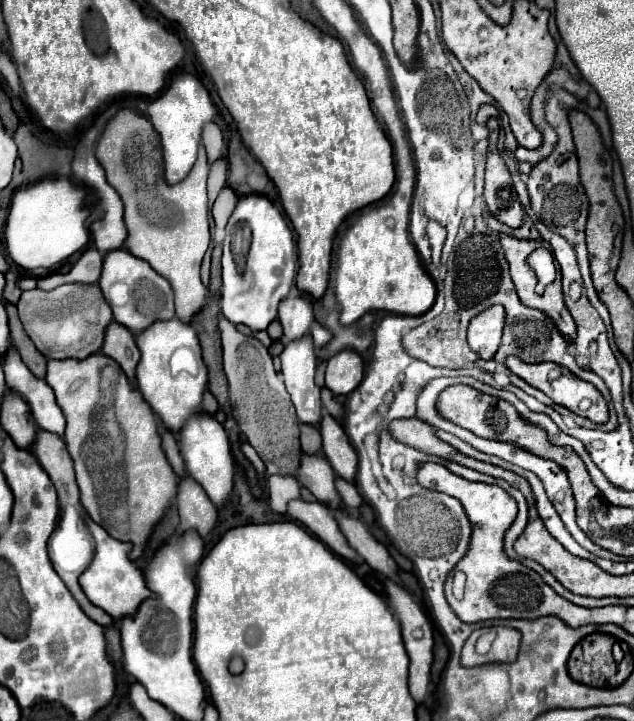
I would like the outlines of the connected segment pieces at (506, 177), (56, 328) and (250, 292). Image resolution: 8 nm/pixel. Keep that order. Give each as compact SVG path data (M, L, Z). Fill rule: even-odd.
M490 118L486 126L490 128L490 146L494 146L490 148L488 160L486 160L486 186L484 186L486 206L490 214L502 224L510 228L520 228L524 224L524 210L514 190L512 176L496 150L500 124L496 118Z
M64 284L50 292L40 288L28 290L18 302L20 322L46 360L82 360L102 350L104 334L112 318L112 310L98 284Z
M250 194L246 198L240 198L236 204L234 214L230 216L230 222L226 226L226 240L224 240L224 254L222 254L222 298L220 298L220 308L222 314L236 326L244 324L252 332L266 330L270 322L278 318L278 304L288 298L292 286L294 286L294 276L296 276L296 266L298 266L298 256L294 248L294 236L282 218L280 210L268 200L258 194ZM238 226L250 226L252 230L252 246L246 256L246 262L236 264L234 256L230 252L230 236L236 232Z

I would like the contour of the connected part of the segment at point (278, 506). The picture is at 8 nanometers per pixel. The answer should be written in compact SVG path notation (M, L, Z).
M270 476L268 486L268 504L274 512L286 516L288 502L300 500L300 484L292 476Z

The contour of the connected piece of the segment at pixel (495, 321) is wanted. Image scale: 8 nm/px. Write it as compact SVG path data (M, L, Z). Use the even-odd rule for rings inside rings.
M494 304L492 308L472 318L468 326L468 344L480 358L484 360L494 358L500 346L504 320L506 320L506 312L504 312L504 306L500 304Z

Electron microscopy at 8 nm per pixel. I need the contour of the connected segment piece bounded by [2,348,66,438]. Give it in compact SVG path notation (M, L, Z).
M10 348L10 354L6 354L2 368L4 368L4 374L6 374L8 388L12 392L20 394L22 400L30 406L38 428L64 438L66 418L64 418L60 406L54 400L52 388L44 380L36 378L26 368L26 364L22 362L22 358L18 356L18 352L14 348Z

